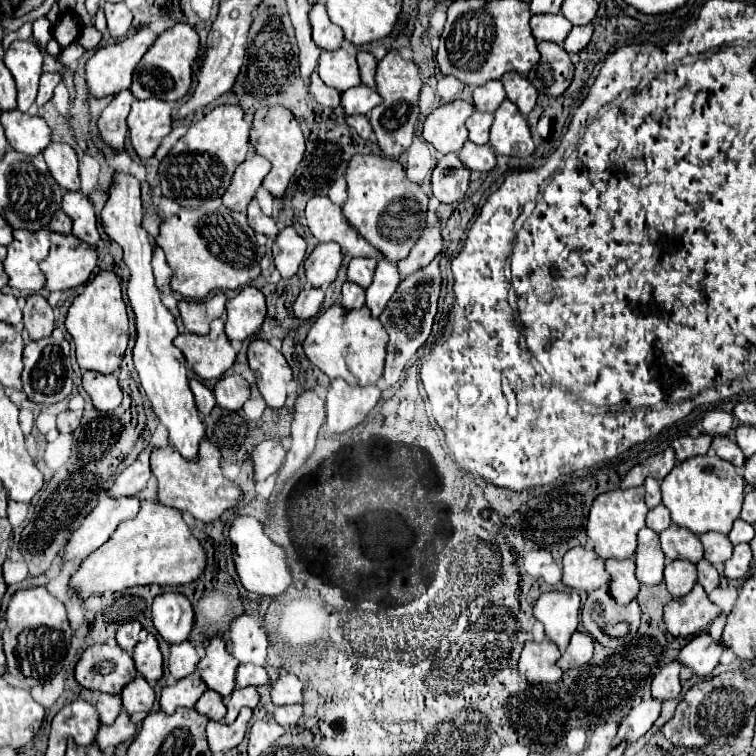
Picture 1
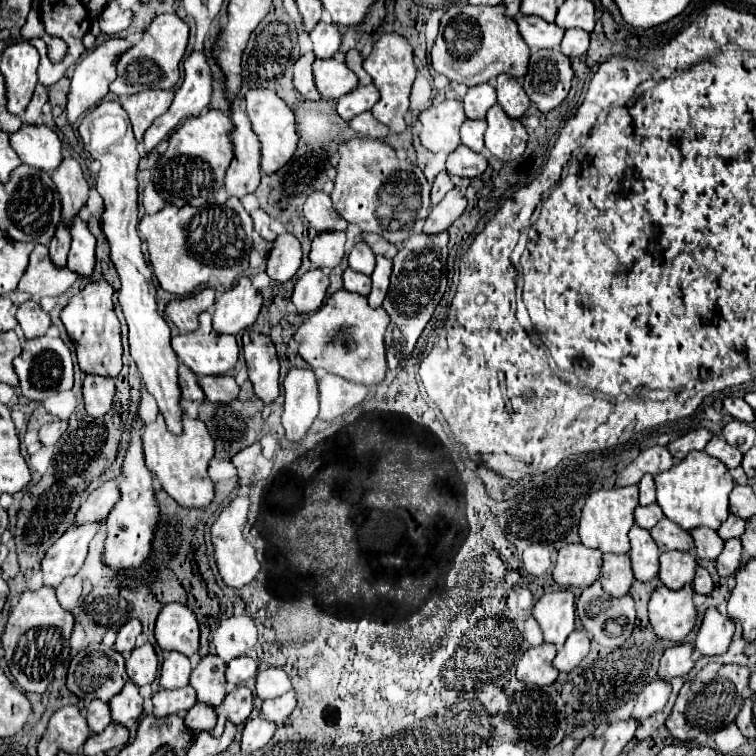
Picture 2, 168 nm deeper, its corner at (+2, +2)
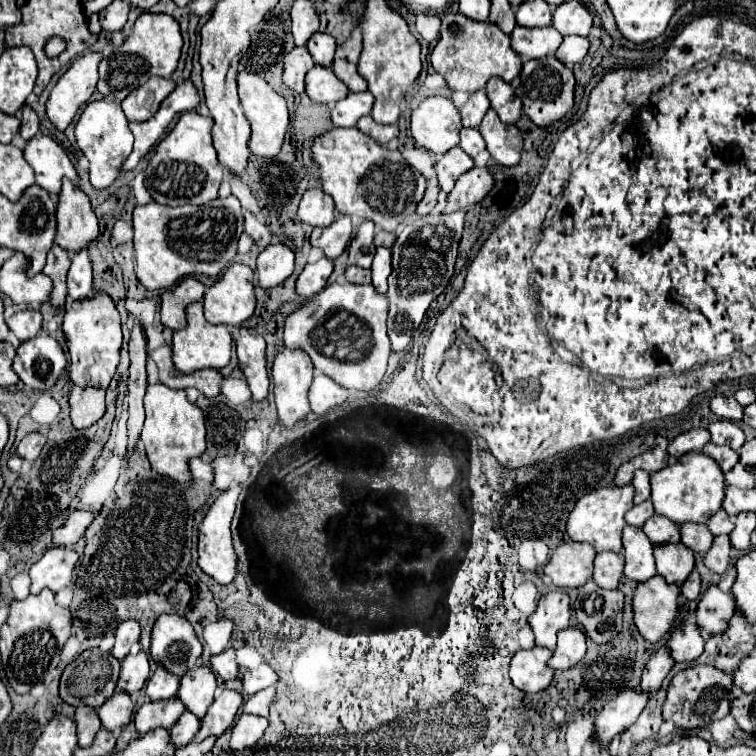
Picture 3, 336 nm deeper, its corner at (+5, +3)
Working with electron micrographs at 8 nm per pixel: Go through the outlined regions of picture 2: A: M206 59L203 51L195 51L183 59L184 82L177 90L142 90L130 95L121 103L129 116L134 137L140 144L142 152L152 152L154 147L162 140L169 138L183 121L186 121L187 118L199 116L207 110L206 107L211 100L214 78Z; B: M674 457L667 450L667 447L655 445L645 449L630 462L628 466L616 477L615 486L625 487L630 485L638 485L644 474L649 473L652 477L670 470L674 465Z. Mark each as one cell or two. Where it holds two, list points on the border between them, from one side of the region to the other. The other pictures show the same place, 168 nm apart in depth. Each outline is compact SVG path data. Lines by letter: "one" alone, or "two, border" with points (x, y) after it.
A: two, border (175, 90), (171, 104), (151, 122), (145, 130), (140, 144)
B: one

